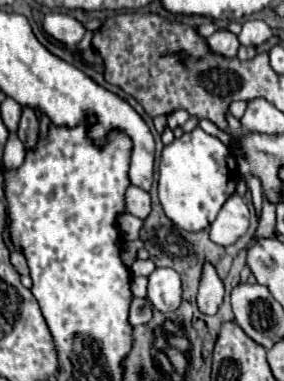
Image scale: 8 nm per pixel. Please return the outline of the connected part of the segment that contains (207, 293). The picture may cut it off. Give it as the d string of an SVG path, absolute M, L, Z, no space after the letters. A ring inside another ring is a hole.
M205 263L199 283L199 295L197 295L199 309L207 315L215 315L221 301L223 301L223 281L219 279L215 267L211 263Z

